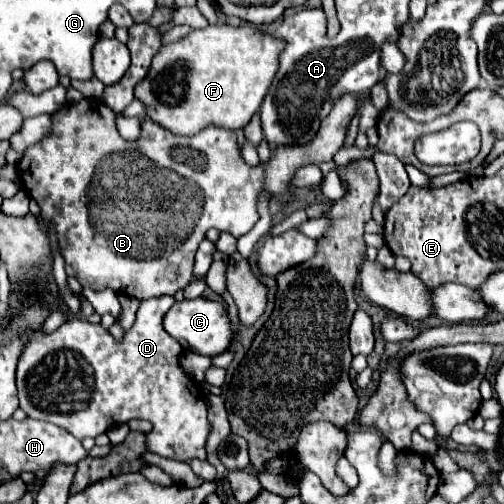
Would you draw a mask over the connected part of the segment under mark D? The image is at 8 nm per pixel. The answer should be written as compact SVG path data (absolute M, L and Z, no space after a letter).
M173 297L141 301L133 327L121 339L115 339L109 331L101 329L101 325L91 325L83 319L71 319L51 335L35 335L21 351L17 363L19 407L27 413L27 417L55 423L67 429L79 441L105 433L109 427L113 427L113 423L145 419L153 425L153 431L147 435L149 451L177 461L205 459L205 445L209 437L207 401L199 385L181 367L179 343L163 329L163 315L173 303Z

